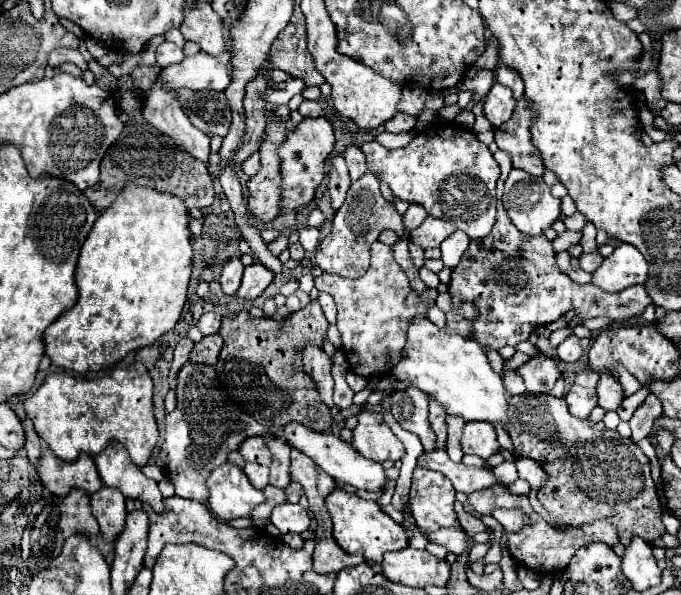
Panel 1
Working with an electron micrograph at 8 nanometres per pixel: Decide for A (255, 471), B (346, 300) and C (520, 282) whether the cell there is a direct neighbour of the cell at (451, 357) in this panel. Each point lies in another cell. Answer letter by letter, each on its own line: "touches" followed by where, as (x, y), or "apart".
A: apart
B: touches (406, 339)
C: touches (466, 338)

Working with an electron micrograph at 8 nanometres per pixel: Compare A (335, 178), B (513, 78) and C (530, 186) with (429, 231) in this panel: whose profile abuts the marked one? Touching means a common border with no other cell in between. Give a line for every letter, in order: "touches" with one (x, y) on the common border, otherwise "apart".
A: apart
B: apart
C: apart

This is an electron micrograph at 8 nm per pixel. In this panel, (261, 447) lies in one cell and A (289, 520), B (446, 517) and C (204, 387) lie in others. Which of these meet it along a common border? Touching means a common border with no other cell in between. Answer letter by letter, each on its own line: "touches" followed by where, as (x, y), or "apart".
A: apart
B: apart
C: touches (250, 437)

